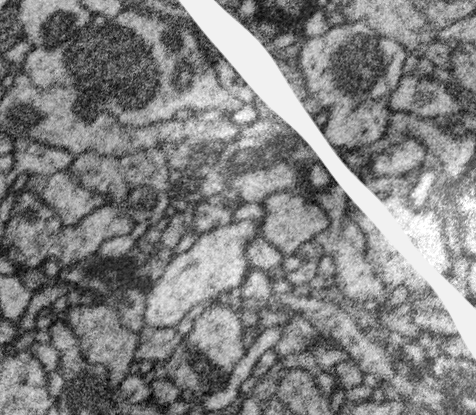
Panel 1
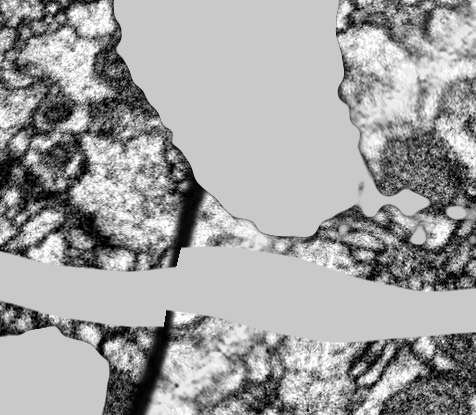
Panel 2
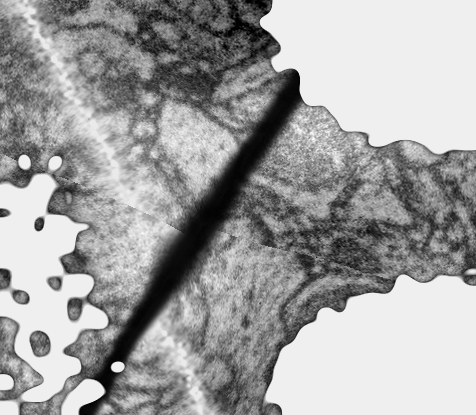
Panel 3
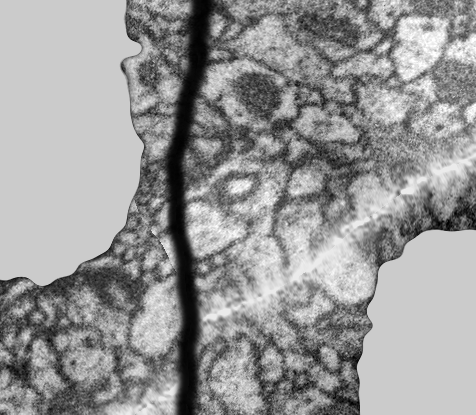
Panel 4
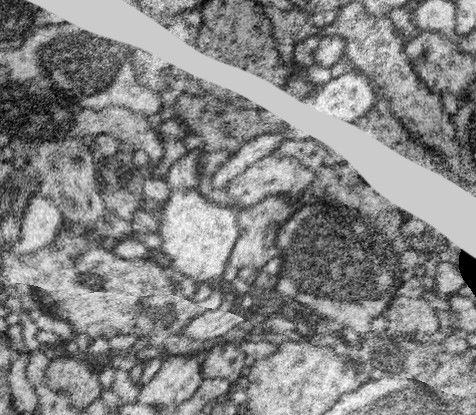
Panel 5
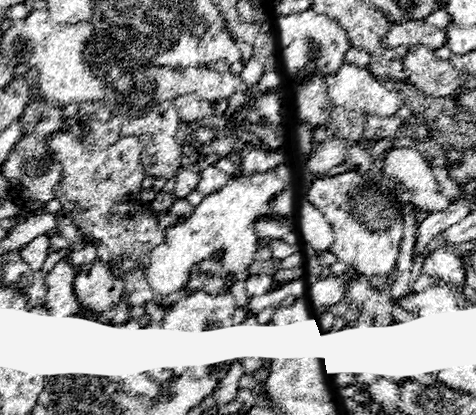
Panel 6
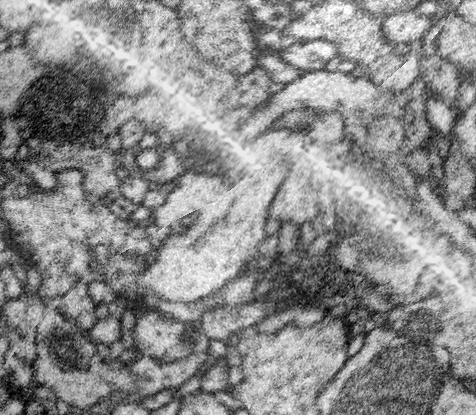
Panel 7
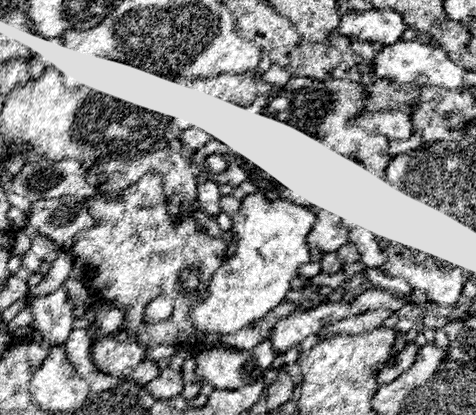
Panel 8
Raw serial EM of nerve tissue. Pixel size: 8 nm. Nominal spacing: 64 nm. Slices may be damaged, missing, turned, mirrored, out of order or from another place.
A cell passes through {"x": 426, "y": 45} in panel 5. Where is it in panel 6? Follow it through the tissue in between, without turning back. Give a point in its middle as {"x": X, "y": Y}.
{"x": 432, "y": 76}

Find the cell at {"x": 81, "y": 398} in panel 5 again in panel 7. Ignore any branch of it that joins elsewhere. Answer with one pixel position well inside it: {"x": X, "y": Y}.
{"x": 27, "y": 314}

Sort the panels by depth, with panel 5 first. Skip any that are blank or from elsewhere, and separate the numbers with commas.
5, 3, 7, 8, 2, 6, 4, 1

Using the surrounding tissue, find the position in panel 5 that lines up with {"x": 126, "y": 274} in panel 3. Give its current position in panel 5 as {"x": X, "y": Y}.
{"x": 110, "y": 322}

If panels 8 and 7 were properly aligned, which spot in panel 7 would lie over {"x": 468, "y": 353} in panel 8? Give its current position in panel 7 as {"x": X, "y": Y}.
{"x": 410, "y": 335}

